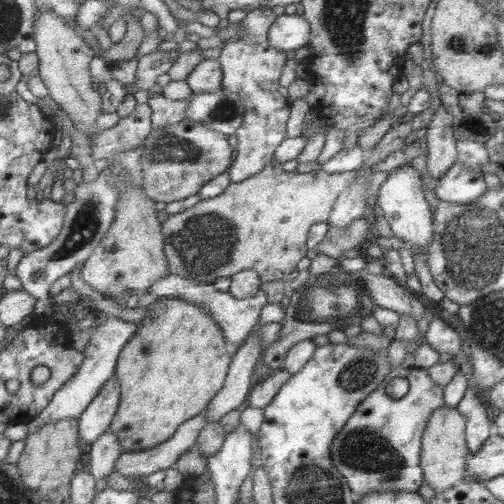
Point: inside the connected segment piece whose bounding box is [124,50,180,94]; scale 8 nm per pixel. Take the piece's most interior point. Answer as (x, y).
(149, 67)

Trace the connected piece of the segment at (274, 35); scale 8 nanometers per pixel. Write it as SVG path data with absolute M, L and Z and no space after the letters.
M297 13L279 15L268 31L268 42L276 50L292 54L311 42L310 23Z

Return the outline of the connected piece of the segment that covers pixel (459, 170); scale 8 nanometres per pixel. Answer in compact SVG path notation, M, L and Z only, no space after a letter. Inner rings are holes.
M456 162L437 181L436 197L457 204L477 200L489 190L483 176L482 172Z

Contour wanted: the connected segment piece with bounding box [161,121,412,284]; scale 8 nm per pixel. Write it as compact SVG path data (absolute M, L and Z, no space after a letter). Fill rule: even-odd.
M400 122L394 125L368 153L368 157L360 169L342 173L323 171L299 174L285 172L280 160L272 159L258 174L248 177L240 183L231 183L224 192L215 198L201 200L192 208L179 214L169 216L161 228L164 236L164 253L168 260L168 272L197 280L201 283L213 283L220 276L232 276L241 270L256 270L260 280L286 280L290 272L294 272L300 260L307 256L307 239L310 228L316 222L327 222L330 212L343 191L348 189L364 172L364 168L375 166L396 150L402 149L406 137L412 132L411 122Z

